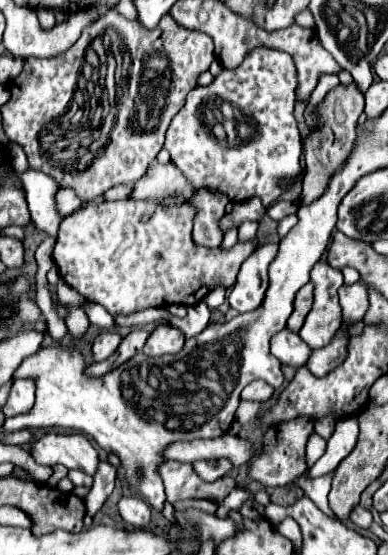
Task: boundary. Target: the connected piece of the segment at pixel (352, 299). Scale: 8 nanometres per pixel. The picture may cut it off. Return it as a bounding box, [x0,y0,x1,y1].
[339,282,369,322]

